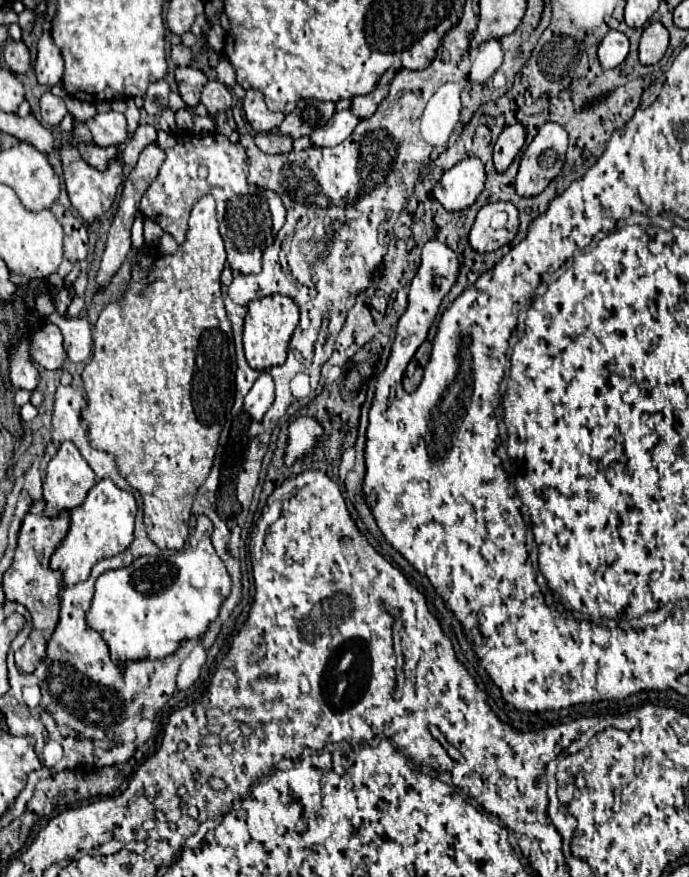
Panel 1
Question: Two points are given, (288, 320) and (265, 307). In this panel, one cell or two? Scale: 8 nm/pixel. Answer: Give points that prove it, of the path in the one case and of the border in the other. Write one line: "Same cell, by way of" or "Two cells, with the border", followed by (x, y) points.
Same cell, by way of (284, 317)

